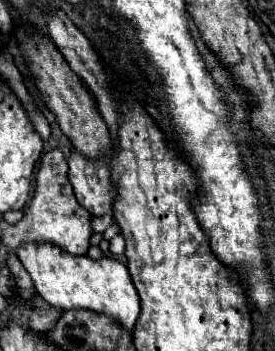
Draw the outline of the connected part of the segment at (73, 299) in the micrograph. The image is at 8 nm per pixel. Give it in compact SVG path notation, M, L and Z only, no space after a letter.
M25 243L17 249L17 257L31 275L37 293L49 305L59 307L63 311L75 307L91 309L97 313L111 315L129 331L135 327L141 309L137 299L137 289L133 287L127 267L115 257L105 257L105 255L101 259L91 259L89 255L75 257L53 243Z

